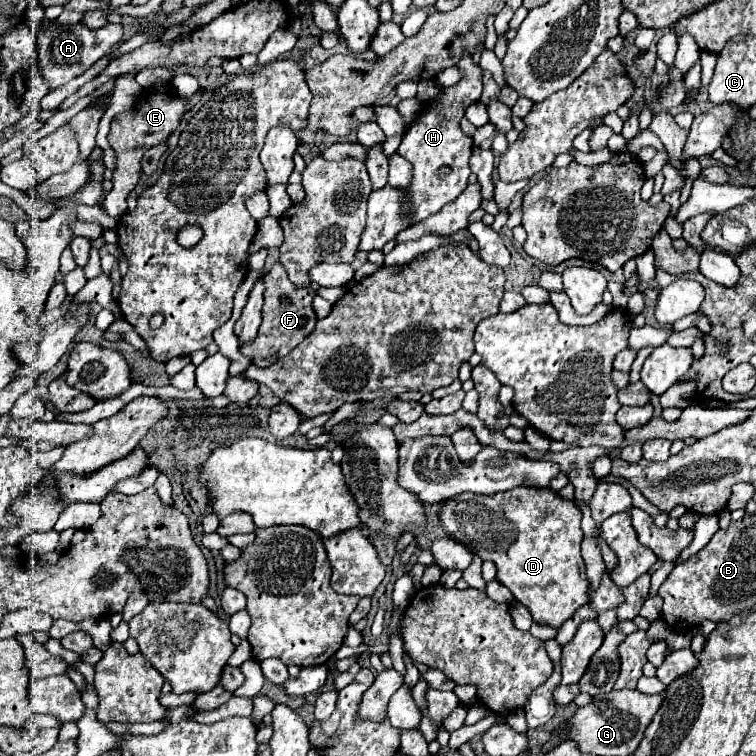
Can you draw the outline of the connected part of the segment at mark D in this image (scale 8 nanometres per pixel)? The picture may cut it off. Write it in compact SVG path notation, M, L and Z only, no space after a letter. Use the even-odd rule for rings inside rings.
M514 487L514 491L504 491L502 495L474 495L462 493L442 503L442 527L450 537L458 543L466 545L468 551L478 555L482 561L492 561L496 565L496 579L510 589L516 601L520 601L534 617L534 623L548 625L552 629L560 629L564 621L568 621L578 607L590 601L588 597L588 577L586 565L580 555L582 543L582 513L574 505L574 501L562 499L552 489L538 487Z

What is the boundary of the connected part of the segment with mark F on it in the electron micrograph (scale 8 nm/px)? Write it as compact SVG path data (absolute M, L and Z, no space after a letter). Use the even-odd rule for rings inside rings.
M274 263L272 269L262 277L264 281L264 307L262 307L262 325L258 329L258 335L252 343L242 347L242 353L252 359L256 367L270 367L278 359L286 357L304 337L308 337L314 331L316 325L316 313L312 309L312 291L296 291L296 287L290 283L286 269L282 269L280 263Z

